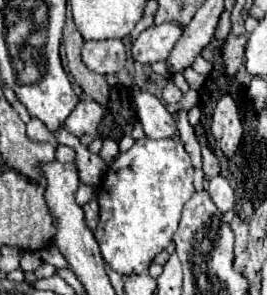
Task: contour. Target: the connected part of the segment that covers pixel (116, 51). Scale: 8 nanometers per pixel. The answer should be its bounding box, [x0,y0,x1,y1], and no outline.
[83,41,127,73]

